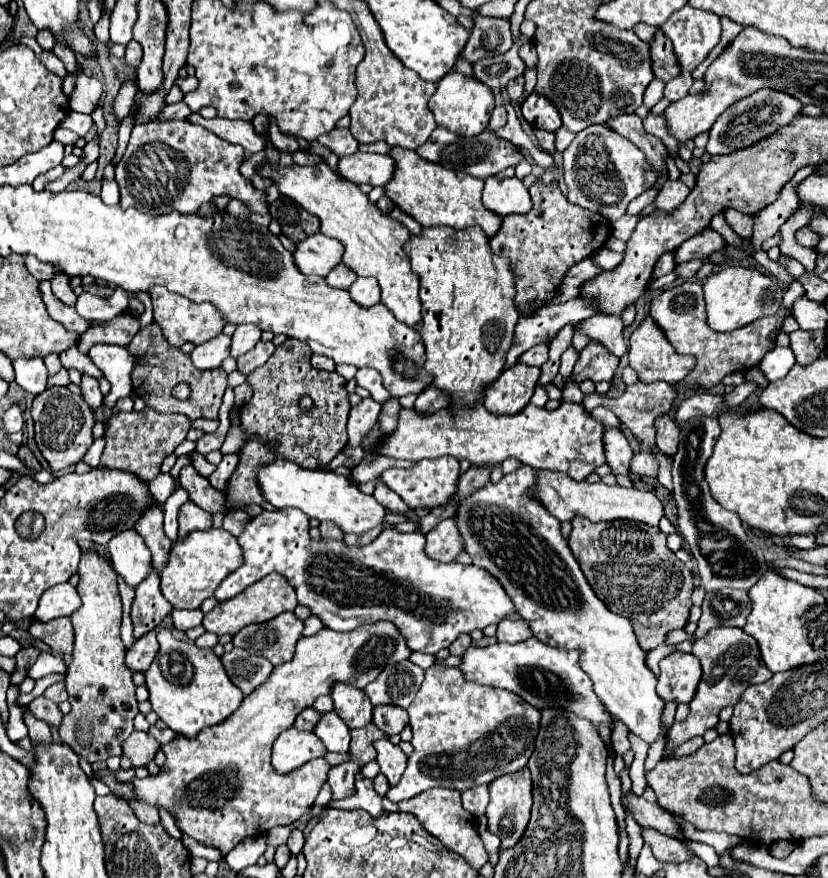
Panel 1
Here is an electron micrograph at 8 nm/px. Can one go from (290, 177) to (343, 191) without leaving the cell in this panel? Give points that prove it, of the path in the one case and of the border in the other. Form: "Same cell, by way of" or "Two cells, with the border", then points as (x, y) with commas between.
Same cell, by way of (317, 194)

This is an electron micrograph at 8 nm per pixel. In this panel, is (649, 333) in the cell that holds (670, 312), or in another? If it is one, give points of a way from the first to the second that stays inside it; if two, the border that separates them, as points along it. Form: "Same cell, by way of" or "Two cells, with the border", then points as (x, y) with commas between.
Two cells, with the border (648, 313), (653, 317), (654, 323), (661, 327), (666, 339), (668, 339), (668, 343), (671, 343), (679, 354), (695, 357), (694, 366)

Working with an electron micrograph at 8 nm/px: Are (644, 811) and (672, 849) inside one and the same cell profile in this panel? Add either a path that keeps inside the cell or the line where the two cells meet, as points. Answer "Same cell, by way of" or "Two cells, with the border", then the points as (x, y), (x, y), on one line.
Two cells, with the border (642, 827), (654, 829), (654, 831), (661, 832), (662, 835), (672, 836), (673, 838), (678, 838), (680, 841), (682, 841)

